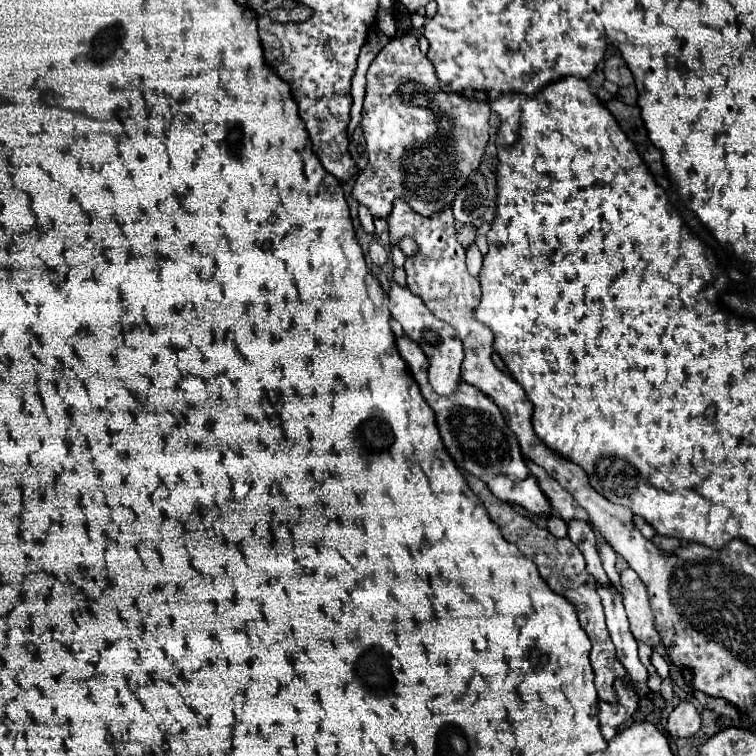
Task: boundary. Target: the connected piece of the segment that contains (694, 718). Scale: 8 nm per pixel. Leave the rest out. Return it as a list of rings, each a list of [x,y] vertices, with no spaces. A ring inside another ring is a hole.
[[[680,703],[668,717],[666,723],[672,737],[692,737],[700,729],[700,713],[694,703]]]

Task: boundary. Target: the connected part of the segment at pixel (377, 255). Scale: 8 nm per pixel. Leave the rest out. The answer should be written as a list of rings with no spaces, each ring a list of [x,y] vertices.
[[[376,239],[374,241],[370,241],[370,247],[368,247],[368,255],[370,255],[370,259],[372,259],[372,263],[374,265],[384,265],[386,261],[388,261],[388,249],[384,247],[384,245],[380,245]]]

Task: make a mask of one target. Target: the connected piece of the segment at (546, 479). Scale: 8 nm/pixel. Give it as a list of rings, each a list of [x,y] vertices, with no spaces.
[[[524,459],[524,461],[528,465],[528,469],[530,469],[530,473],[538,479],[538,485],[540,485],[542,493],[548,497],[554,513],[560,513],[560,517],[564,517],[566,523],[570,519],[584,519],[584,521],[588,521],[588,513],[576,503],[576,499],[562,485],[558,485],[542,467],[538,467],[530,459]]]

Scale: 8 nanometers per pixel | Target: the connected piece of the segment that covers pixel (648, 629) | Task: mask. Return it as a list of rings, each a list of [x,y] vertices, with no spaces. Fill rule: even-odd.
[[[624,569],[620,573],[620,579],[622,579],[622,597],[624,597],[624,607],[628,613],[632,635],[650,647],[658,645],[660,635],[654,629],[654,617],[648,605],[644,583],[632,569]]]

